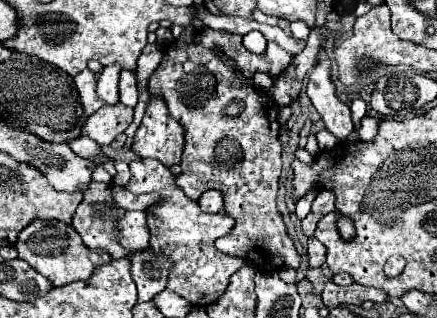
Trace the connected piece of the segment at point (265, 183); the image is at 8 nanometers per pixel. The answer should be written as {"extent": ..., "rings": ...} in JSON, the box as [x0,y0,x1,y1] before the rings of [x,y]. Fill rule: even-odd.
{"extent":[150,30,302,272],"rings":[[[198,30],[194,34],[194,42],[172,42],[168,48],[164,48],[164,58],[160,66],[150,76],[150,94],[162,96],[168,114],[180,122],[184,128],[184,152],[182,152],[182,174],[176,176],[176,184],[184,190],[184,194],[190,200],[198,200],[206,190],[220,190],[224,196],[224,210],[230,214],[236,224],[234,230],[230,230],[228,236],[222,236],[216,240],[216,248],[224,254],[244,258],[258,270],[276,272],[284,266],[290,266],[294,270],[300,268],[302,256],[298,254],[294,240],[290,238],[286,224],[282,220],[282,214],[276,204],[278,196],[278,178],[280,178],[280,140],[278,140],[278,106],[270,102],[266,92],[258,92],[252,84],[254,72],[270,72],[278,76],[292,60],[292,54],[282,50],[276,44],[268,44],[264,56],[250,54],[242,46],[242,36],[228,34],[228,32],[216,32],[216,30]],[[214,48],[220,48],[226,56],[230,56],[236,62],[236,68],[228,68],[212,54]]]}

